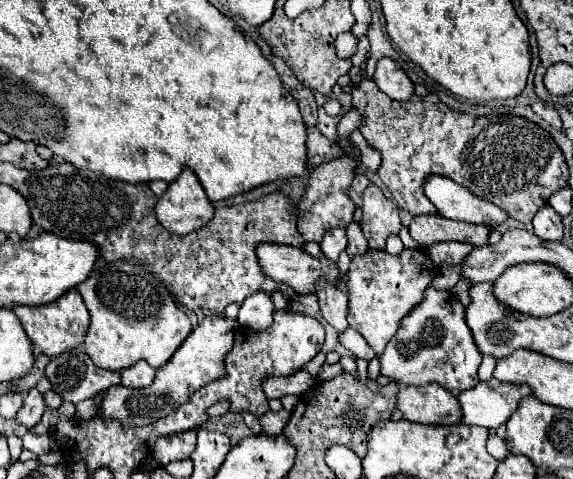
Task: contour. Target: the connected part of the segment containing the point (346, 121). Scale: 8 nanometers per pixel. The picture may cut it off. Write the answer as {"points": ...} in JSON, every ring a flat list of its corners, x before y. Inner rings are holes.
{"points":[[352,108,350,112,346,112,346,114,340,118,340,122,338,122,338,136,340,136,340,138,350,138,350,132,356,130,356,128,360,128,360,122,362,122,360,114]]}

